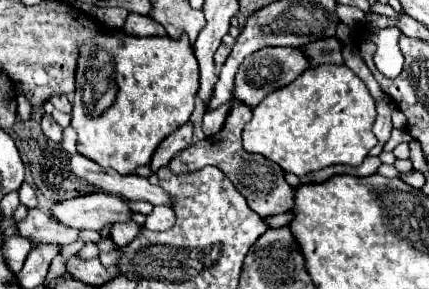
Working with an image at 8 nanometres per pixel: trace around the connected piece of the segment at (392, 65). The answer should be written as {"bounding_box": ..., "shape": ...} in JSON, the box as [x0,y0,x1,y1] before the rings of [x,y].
{"bounding_box":[361,27,404,77],"shape":[[[386,27],[386,29],[367,28],[361,35],[376,44],[378,47],[373,55],[376,68],[384,77],[398,77],[404,65],[404,57],[398,47],[398,37],[402,31],[398,27]]]}

